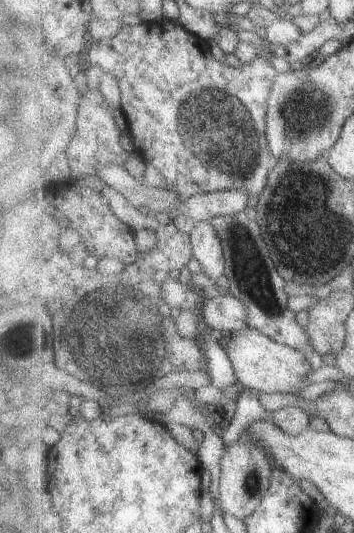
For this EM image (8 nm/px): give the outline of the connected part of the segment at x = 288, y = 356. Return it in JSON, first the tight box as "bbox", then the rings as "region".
{"bbox":[226,326,315,395],"region":[[[247,326],[241,331],[228,335],[226,346],[236,369],[238,381],[246,389],[261,390],[266,393],[299,395],[305,387],[311,385],[307,381],[307,376],[315,370],[315,367],[307,361],[305,353],[297,351],[291,345],[270,338],[253,326]]]}

